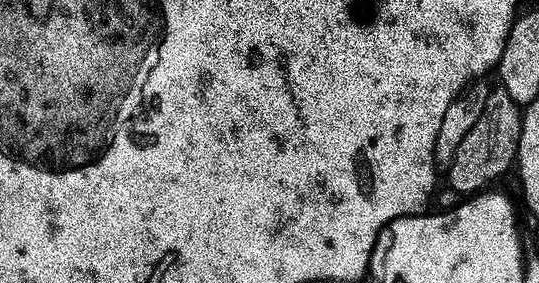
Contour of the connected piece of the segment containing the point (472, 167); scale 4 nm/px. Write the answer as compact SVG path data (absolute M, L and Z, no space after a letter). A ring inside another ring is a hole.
M505 91L491 92L488 103L484 107L484 116L480 123L468 131L468 139L460 143L460 151L448 166L450 173L449 188L461 195L477 195L489 190L506 172L515 168L518 160L518 145L521 143L523 125L523 106L512 99Z

